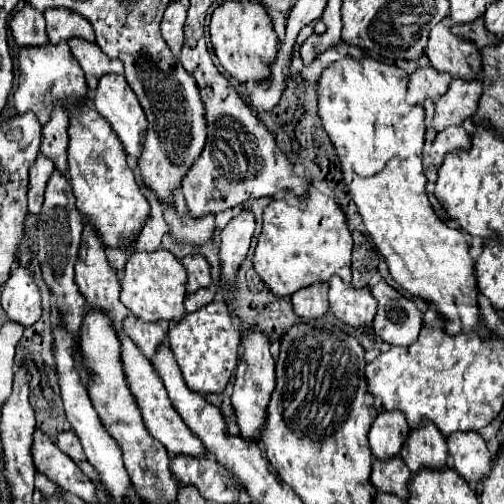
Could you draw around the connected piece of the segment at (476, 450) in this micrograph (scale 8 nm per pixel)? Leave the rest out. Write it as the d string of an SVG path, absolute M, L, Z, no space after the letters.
M456 431L446 441L454 469L466 481L480 481L488 473L490 451L476 431Z

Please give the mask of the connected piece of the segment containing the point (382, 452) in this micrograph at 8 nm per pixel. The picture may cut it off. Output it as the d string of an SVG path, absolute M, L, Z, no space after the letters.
M382 409L368 433L372 455L378 459L388 459L388 455L398 455L406 435L408 435L408 423L402 411Z

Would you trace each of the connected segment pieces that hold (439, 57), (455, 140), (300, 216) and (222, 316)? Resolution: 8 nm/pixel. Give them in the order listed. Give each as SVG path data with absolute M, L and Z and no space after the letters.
M444 17L430 31L426 55L438 71L446 71L452 77L474 79L482 71L478 47L470 39L452 33L450 17Z
M452 125L452 127L446 127L444 131L436 133L436 137L430 145L430 157L432 157L434 165L440 165L446 153L468 149L468 147L470 147L468 131L462 125Z
M308 187L304 197L286 191L282 199L272 199L264 209L264 227L254 253L254 271L278 297L292 295L318 281L328 281L332 275L340 275L350 283L352 243L346 215L334 199L326 197L316 187Z
M212 301L196 313L188 313L178 323L170 323L168 343L176 363L184 375L188 389L196 393L222 393L234 367L238 365L240 333L230 323L230 313L224 301Z

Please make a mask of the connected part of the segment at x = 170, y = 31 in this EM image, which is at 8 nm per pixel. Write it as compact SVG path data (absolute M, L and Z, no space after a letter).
M172 1L162 17L162 37L174 55L178 55L182 49L182 41L184 41L182 27L186 19L186 9L188 7L182 1Z

